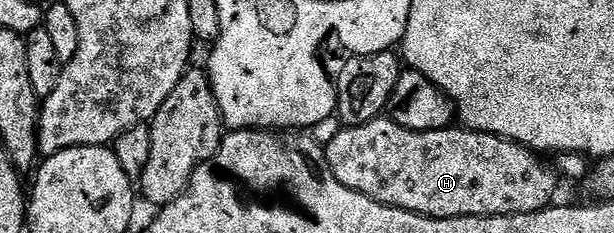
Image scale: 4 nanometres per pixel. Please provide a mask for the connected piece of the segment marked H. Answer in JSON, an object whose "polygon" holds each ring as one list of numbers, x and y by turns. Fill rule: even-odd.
{"polygon":[[384,115,374,118,373,121,362,123,361,125,341,127,338,135,334,135,334,139,330,139,330,143,324,146,324,158,326,159,326,163,330,163,330,171,334,171,334,179,338,179,338,183,342,183,351,189,357,189,362,195,366,195,370,199,374,199,383,205,393,205,395,209,405,209,411,213,426,215,427,217,510,215,511,213,529,213,530,211,546,209,549,205,553,204,555,197,552,196,556,193,556,181,558,182,557,170,553,166,551,169,544,162,547,160,537,150,528,149,525,145,519,145,517,141,511,141,505,137,490,135,489,133,479,133,473,129,463,127,449,127,446,129,426,131,425,133,415,133,406,127,402,127,398,123,389,121,387,116]]}

